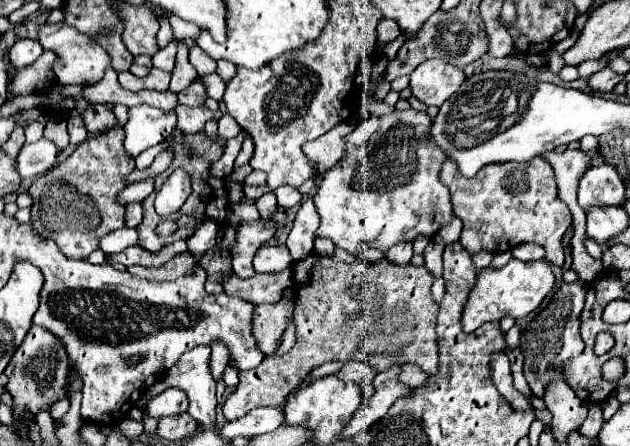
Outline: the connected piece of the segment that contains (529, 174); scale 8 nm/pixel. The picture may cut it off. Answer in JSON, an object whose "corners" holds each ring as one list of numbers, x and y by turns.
{"corners":[[535,157,527,163,499,163,483,167,475,179,463,179,463,175,455,171,455,163,445,161,439,179,451,193,453,213,463,221,459,241,469,253,497,253,521,243,537,243,545,249,549,263,563,267,565,251,561,237,571,227,573,219,567,205,557,197,557,183,551,165,545,159]]}

